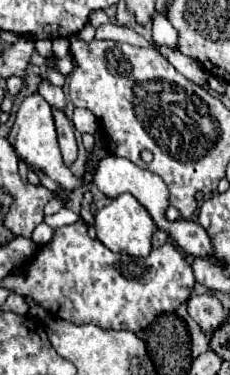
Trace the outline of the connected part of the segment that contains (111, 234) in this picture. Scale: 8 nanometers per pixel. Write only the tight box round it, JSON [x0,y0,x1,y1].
[95,193,157,257]

